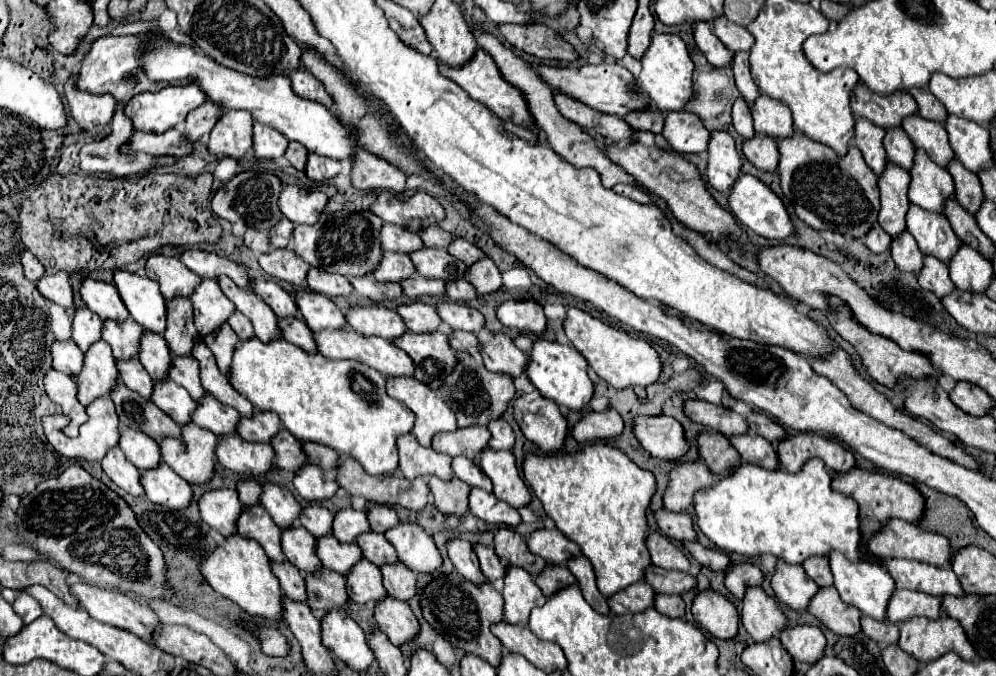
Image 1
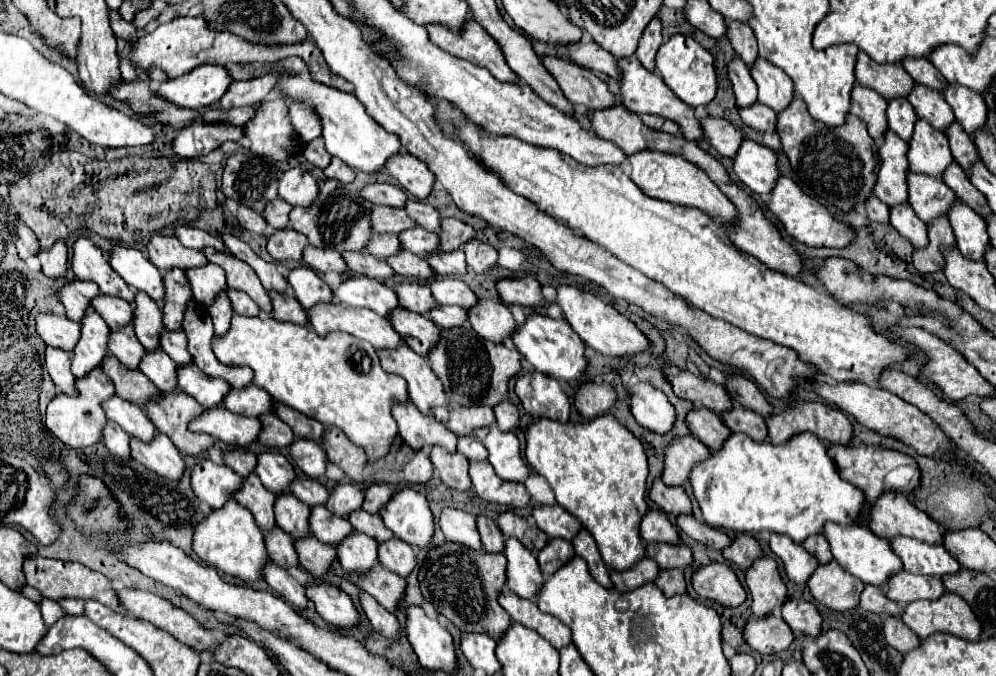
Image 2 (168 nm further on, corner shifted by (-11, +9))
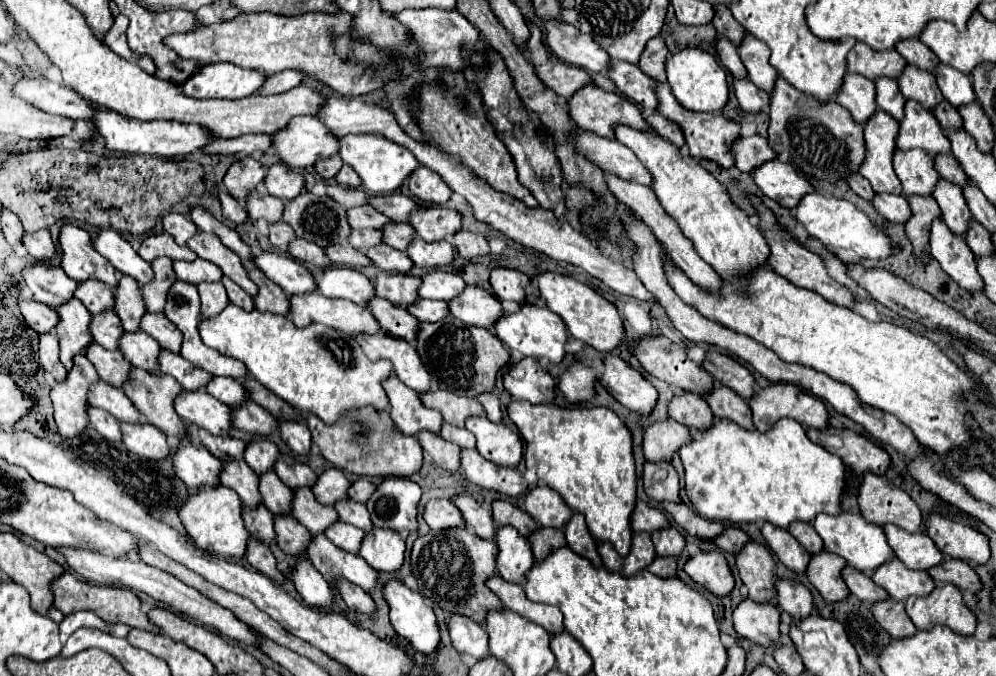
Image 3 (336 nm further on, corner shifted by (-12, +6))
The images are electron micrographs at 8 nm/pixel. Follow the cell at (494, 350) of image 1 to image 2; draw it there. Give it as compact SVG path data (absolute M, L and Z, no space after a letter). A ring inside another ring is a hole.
M480 301L468 311L468 321L480 337L492 343L504 343L518 327L510 309L498 301Z

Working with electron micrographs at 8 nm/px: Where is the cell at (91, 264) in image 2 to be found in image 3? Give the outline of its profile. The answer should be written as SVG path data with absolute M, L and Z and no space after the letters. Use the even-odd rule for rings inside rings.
M63 224L59 232L59 248L61 248L61 268L69 278L77 282L95 278L111 288L117 286L119 272L107 258L93 250L91 236L83 228L75 224Z

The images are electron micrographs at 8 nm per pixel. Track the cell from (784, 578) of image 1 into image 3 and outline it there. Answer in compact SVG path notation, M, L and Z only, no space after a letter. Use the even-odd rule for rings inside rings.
M765 522L761 532L763 532L763 538L767 540L769 548L779 556L779 560L789 570L805 572L805 566L809 564L811 554L787 530L781 530L779 526L773 526L773 524Z

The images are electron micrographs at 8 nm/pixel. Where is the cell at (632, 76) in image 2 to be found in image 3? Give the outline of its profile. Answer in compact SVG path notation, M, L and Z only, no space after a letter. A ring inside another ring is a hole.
M657 84L657 96L659 96L659 110L665 118L677 122L683 132L685 132L685 140L689 146L689 152L693 158L707 158L717 162L721 168L731 168L735 166L735 158L731 154L731 146L733 142L741 136L741 126L729 118L725 118L723 114L711 114L711 112L689 112L685 110L671 94L667 84Z

